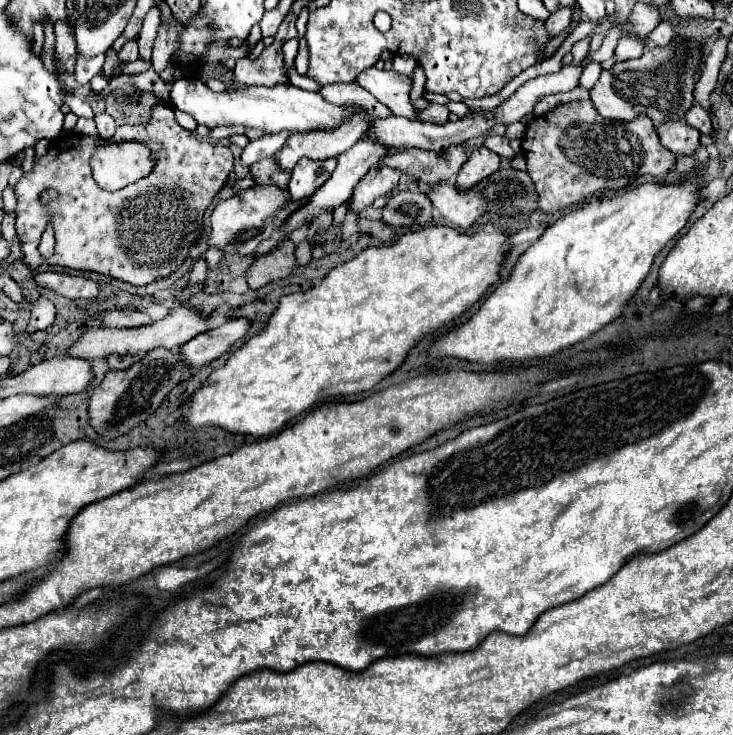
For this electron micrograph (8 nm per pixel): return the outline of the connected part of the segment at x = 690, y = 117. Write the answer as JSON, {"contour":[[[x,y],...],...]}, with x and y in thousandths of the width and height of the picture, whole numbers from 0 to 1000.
{"contour":[[[947,140],[944,148],[939,151],[936,156],[936,167],[950,173],[955,181],[960,184],[971,184],[971,167],[969,167],[969,154],[955,143],[955,140]]]}

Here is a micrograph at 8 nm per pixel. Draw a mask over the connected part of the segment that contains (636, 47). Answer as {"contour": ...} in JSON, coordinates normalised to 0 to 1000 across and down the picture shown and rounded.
{"contour":[[[849,50],[843,56],[843,64],[840,64],[840,78],[843,83],[849,80],[862,80],[862,78],[873,78],[879,72],[879,56],[870,53],[870,50]]]}

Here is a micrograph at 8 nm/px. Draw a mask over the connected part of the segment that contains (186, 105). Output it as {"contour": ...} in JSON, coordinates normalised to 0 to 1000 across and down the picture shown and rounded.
{"contour":[[[240,107],[232,124],[232,140],[246,151],[259,154],[270,167],[278,167],[284,173],[333,170],[333,173],[349,173],[366,181],[377,181],[387,176],[398,181],[453,176],[453,173],[461,173],[467,162],[475,159],[486,148],[477,143],[453,143],[442,137],[434,127],[415,124],[401,116],[322,118],[308,127],[292,127],[270,107]]]}

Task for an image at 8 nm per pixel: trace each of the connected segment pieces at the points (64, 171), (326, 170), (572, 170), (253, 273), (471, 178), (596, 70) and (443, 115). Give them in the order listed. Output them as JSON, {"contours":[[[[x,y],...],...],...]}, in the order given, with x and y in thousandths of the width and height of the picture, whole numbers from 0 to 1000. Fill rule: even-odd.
{"contours":[[[[216,137],[216,140],[210,143],[210,151],[207,151],[205,162],[199,165],[199,170],[180,173],[177,178],[175,178],[175,176],[166,176],[166,178],[169,178],[169,181],[164,181],[164,176],[161,176],[161,181],[156,184],[158,192],[169,192],[169,189],[177,189],[177,186],[205,189],[205,203],[207,203],[207,208],[213,211],[213,224],[210,224],[210,230],[207,230],[207,235],[205,235],[202,241],[194,241],[194,244],[188,244],[186,249],[180,249],[180,252],[175,252],[175,254],[169,254],[169,257],[164,257],[164,260],[145,260],[145,257],[134,254],[134,249],[131,249],[128,241],[126,241],[123,216],[126,216],[126,211],[128,211],[128,203],[131,203],[134,197],[139,197],[139,189],[136,189],[136,186],[123,186],[123,184],[109,184],[109,181],[101,181],[101,178],[76,186],[74,195],[71,195],[71,200],[65,200],[65,211],[60,211],[60,216],[49,216],[44,233],[41,233],[38,238],[33,238],[33,241],[25,246],[25,252],[19,254],[19,257],[22,257],[22,273],[25,273],[25,279],[22,279],[22,293],[25,293],[25,295],[22,295],[22,317],[25,317],[25,325],[30,328],[33,358],[35,358],[41,366],[49,366],[49,363],[55,363],[55,361],[79,361],[79,363],[104,366],[104,369],[123,369],[123,371],[150,374],[150,377],[164,380],[164,382],[169,382],[169,385],[194,390],[194,388],[202,388],[202,385],[207,385],[207,382],[216,382],[216,380],[224,380],[224,377],[235,374],[235,371],[237,371],[243,363],[248,363],[248,358],[256,352],[259,336],[273,325],[273,320],[276,320],[276,314],[278,314],[278,298],[276,298],[276,295],[278,295],[278,290],[281,290],[281,282],[289,276],[289,271],[297,265],[297,260],[308,252],[308,244],[311,244],[314,233],[319,230],[319,211],[317,211],[317,205],[314,205],[311,200],[306,200],[306,197],[292,197],[292,195],[286,195],[286,192],[281,192],[281,189],[270,189],[265,181],[259,181],[259,178],[254,178],[251,173],[246,173],[243,165],[240,165],[240,159],[237,159],[237,146],[235,146],[229,137]],[[63,257],[74,257],[74,260],[79,263],[79,271],[74,271],[68,282],[63,282],[63,279],[55,273],[55,265],[57,265]],[[68,303],[71,303],[74,320],[76,320],[76,333],[74,333],[74,350],[71,350],[71,352],[60,352],[60,350],[52,344],[52,331],[55,331],[55,322],[57,322],[60,312],[63,312]]],[[[409,216],[404,227],[398,230],[398,244],[393,249],[396,271],[409,273],[417,265],[428,265],[453,238],[458,230],[458,216],[442,216],[442,219],[426,219],[426,216]]],[[[805,137],[764,140],[729,165],[720,165],[709,200],[712,211],[718,214],[720,238],[737,271],[737,284],[742,290],[756,290],[775,279],[794,276],[799,268],[821,263],[821,257],[851,257],[862,252],[857,244],[868,244],[870,238],[887,238],[903,246],[914,227],[922,222],[922,211],[917,211],[917,205],[909,205],[909,200],[898,189],[892,167],[881,156],[870,156],[862,165],[835,165],[816,156]]],[[[390,325],[377,341],[352,347],[347,352],[347,358],[336,366],[336,382],[338,382],[341,393],[355,393],[368,382],[393,377],[404,361],[401,339],[404,339],[404,333],[396,325]]],[[[649,200],[649,203],[644,203],[636,222],[630,224],[622,252],[630,260],[641,257],[652,246],[658,246],[666,238],[671,238],[674,233],[679,233],[679,227],[682,227],[682,214],[674,205],[668,205],[666,200]]],[[[805,86],[805,88],[797,94],[794,105],[791,105],[791,116],[794,116],[794,118],[799,118],[799,121],[802,121],[802,118],[808,118],[808,116],[816,110],[819,97],[821,97],[819,86]]],[[[584,143],[581,148],[570,151],[570,162],[595,167],[595,170],[606,170],[611,165],[611,146],[608,143]]]]}

